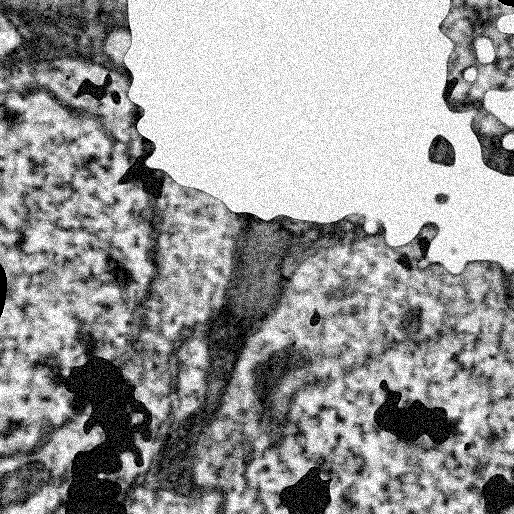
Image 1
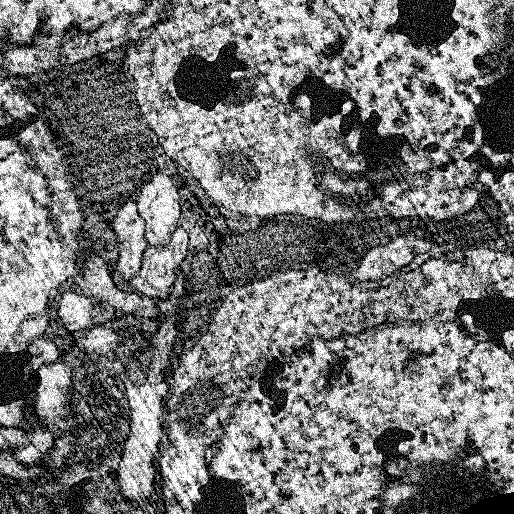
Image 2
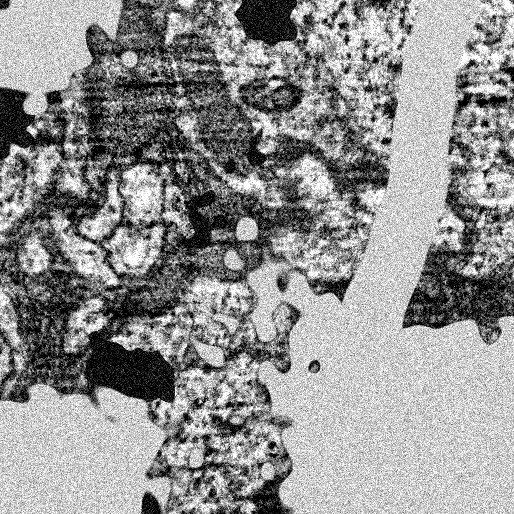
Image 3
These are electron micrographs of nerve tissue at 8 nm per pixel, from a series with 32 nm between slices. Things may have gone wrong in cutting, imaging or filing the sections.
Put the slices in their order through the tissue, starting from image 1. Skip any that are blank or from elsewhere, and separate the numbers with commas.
1, 2, 3

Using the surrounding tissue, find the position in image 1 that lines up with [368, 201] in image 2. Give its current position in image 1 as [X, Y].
[251, 382]

